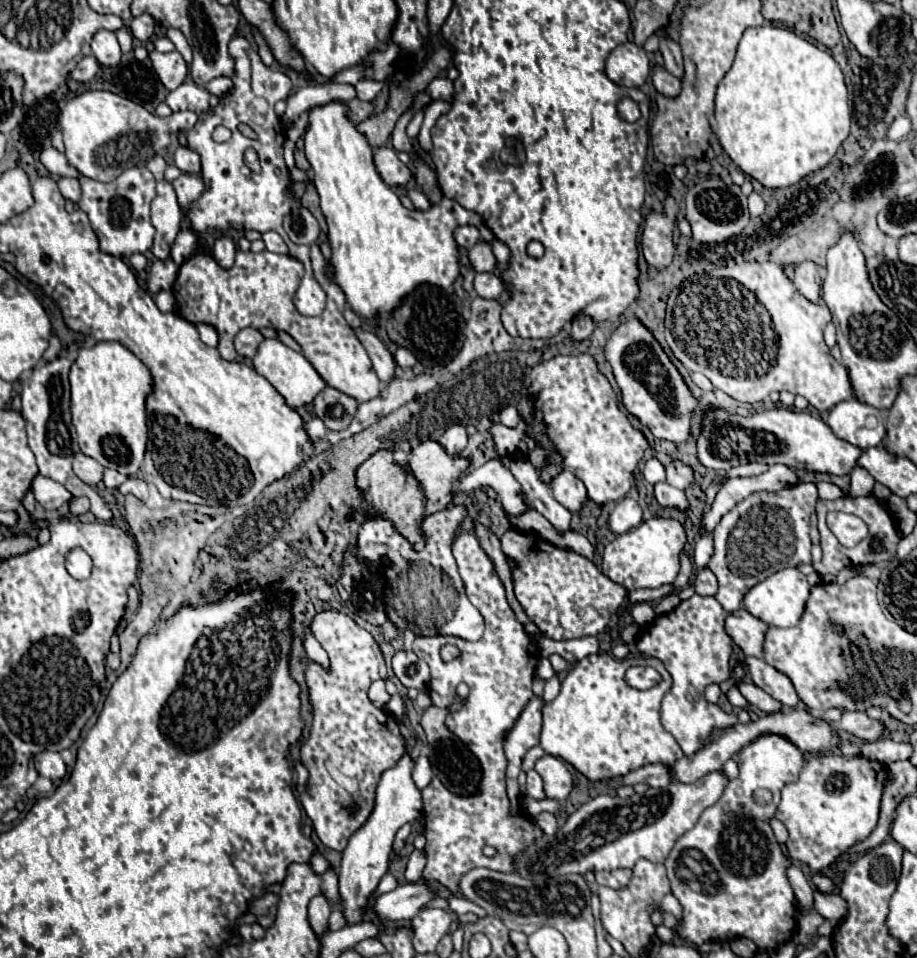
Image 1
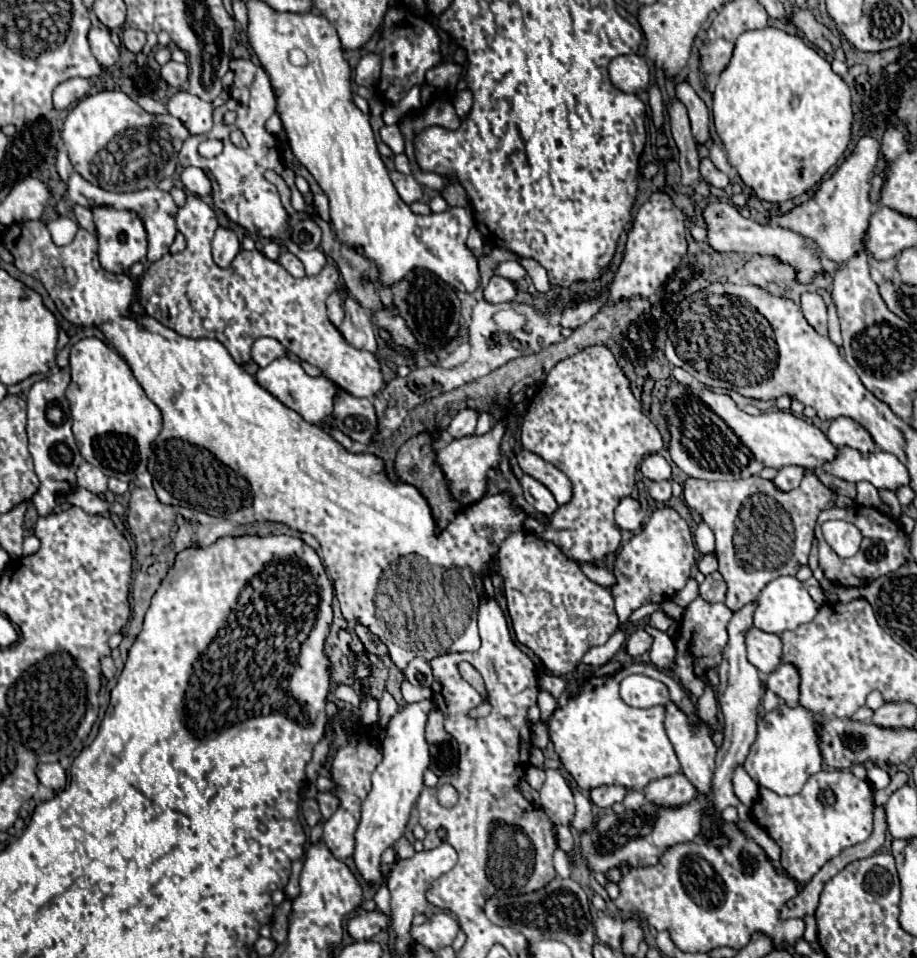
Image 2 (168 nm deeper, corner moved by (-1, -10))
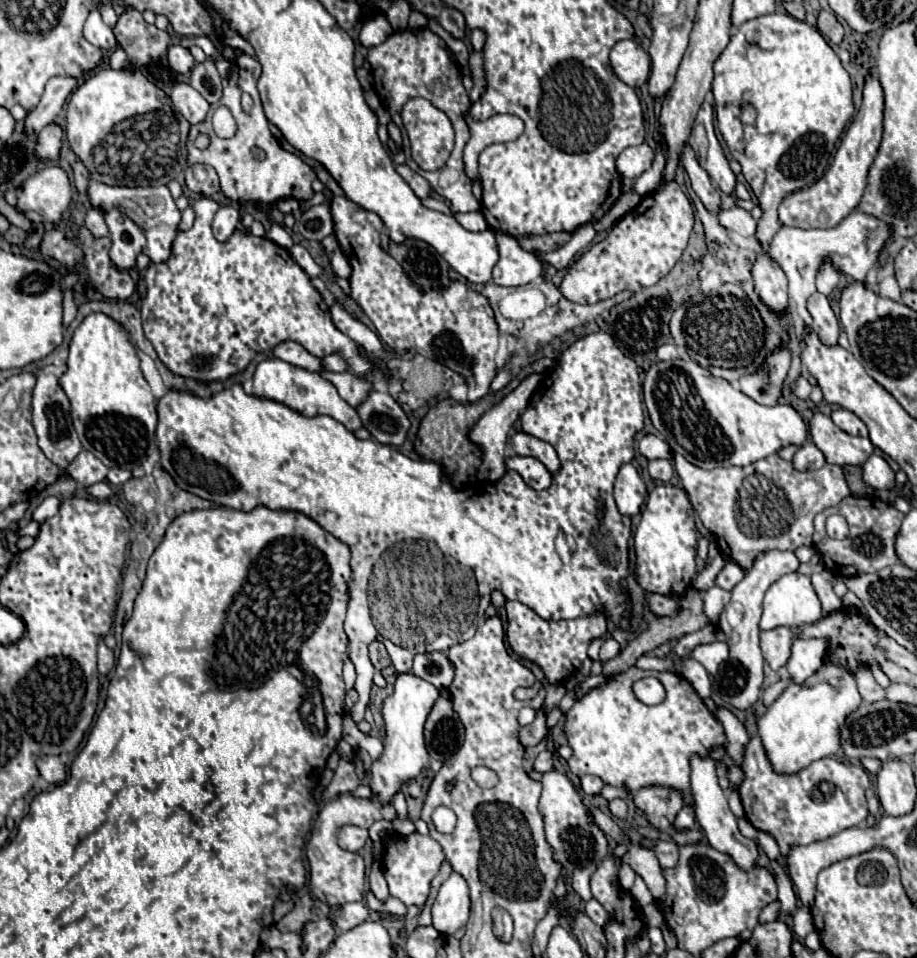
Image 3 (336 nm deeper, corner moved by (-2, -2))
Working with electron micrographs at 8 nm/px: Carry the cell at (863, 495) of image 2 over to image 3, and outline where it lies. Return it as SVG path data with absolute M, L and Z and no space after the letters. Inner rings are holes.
M871 455L863 465L863 481L873 489L889 489L895 483L895 473L879 455Z

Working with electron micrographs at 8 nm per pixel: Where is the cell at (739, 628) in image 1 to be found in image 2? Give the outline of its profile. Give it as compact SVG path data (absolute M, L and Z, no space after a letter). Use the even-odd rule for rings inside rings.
M750 629L746 635L748 661L762 673L772 673L782 663L782 641L778 635L764 633L760 629Z

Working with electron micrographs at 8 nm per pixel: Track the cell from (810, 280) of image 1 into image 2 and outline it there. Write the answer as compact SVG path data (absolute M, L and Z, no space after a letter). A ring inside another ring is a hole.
M804 293L802 295L802 313L806 321L820 333L828 335L828 315L826 315L826 303L818 293Z

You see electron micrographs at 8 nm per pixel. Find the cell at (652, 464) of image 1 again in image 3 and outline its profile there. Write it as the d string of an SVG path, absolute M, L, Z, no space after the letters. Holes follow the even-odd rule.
M643 435L639 439L639 453L647 461L655 461L655 459L671 461L671 447L663 439L659 439L655 435Z

